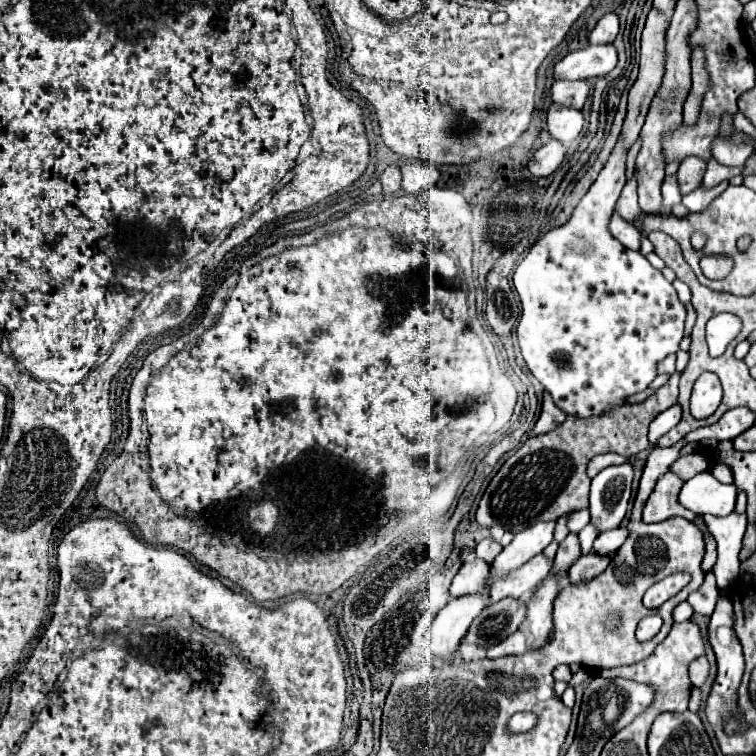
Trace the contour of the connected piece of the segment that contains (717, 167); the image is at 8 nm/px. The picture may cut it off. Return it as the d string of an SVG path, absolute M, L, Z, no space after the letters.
M714 158L708 162L708 168L706 168L706 174L704 174L704 180L702 180L702 186L704 188L714 188L716 184L720 184L722 180L726 178L732 178L736 174L742 174L744 168L724 168L722 164L718 164Z

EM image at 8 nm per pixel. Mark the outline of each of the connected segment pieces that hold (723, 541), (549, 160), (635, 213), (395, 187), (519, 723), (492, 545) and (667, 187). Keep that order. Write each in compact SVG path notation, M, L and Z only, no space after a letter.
M704 514L704 524L714 534L718 542L718 560L714 570L718 590L732 586L740 576L740 562L738 552L742 548L742 536L746 532L746 514L728 514L728 516L712 516Z
M550 140L548 144L540 146L534 152L534 156L528 160L526 168L530 170L532 176L546 178L546 176L550 176L562 164L564 156L566 156L566 148L562 144L558 144L556 140Z
M636 170L632 174L632 178L626 182L624 190L622 190L622 196L618 200L618 212L622 212L622 216L630 222L630 224L636 224L640 220L640 206L638 206L638 200L636 200Z
M388 166L380 176L380 184L382 184L382 190L384 190L384 194L388 196L388 194L392 194L392 192L398 192L400 190L400 182L402 182L402 178L400 178L400 168L398 166Z
M518 712L510 718L510 730L512 732L526 732L534 728L537 716L531 712Z
M484 538L484 540L480 540L478 546L476 546L476 556L484 558L488 564L490 564L500 552L502 552L500 542L496 542L496 540L492 540L492 538Z
M676 174L664 178L662 198L664 198L664 212L662 212L662 214L670 214L670 212L672 212L672 206L674 206L674 204L680 204L682 194L680 194L680 188L678 188L678 178L676 178Z

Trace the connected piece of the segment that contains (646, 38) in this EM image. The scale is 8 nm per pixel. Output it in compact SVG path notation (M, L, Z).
M656 8L650 10L648 18L646 18L646 26L642 30L641 48L640 48L640 62L638 71L638 80L634 82L630 96L628 96L628 114L624 120L624 128L622 128L622 142L626 144L626 148L630 148L644 124L646 112L650 108L650 100L654 100L654 92L658 92L658 84L662 84L662 56L666 52L664 48L664 38L666 38L666 28L670 26L668 16Z

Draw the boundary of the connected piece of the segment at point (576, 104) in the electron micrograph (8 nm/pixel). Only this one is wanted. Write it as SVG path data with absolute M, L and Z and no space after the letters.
M558 80L550 88L550 98L554 104L566 104L578 110L582 110L588 94L590 94L590 88L584 80L576 80L576 82Z

